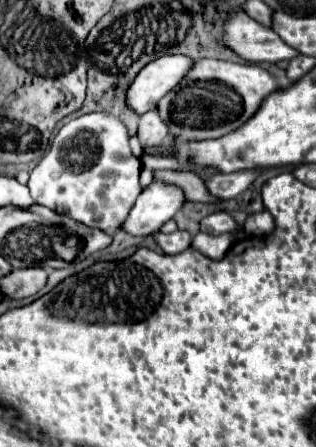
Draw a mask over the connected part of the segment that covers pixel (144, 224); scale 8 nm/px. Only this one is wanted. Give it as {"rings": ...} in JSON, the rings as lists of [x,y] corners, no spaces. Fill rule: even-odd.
{"rings":[[[151,182],[149,188],[139,194],[137,202],[129,210],[129,218],[125,218],[125,224],[121,224],[121,230],[137,238],[155,234],[175,216],[175,212],[181,210],[183,202],[185,196],[177,186]]]}

